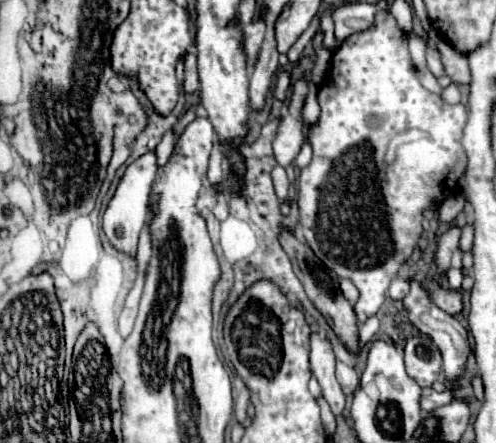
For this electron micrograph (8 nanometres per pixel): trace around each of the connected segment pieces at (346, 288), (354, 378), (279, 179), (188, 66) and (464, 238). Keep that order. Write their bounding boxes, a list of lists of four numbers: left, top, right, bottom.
[[341,280,359,304],[337,360,359,396],[273,166,289,204],[183,56,199,94],[459,224,473,252]]

